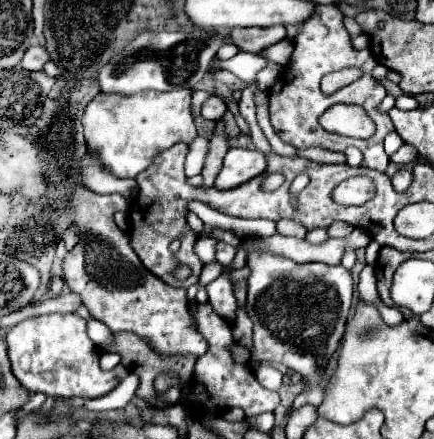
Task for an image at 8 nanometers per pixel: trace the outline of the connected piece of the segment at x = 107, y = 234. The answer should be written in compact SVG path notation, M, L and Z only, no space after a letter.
M73 188L71 192L73 192L73 206L71 206L73 224L81 226L81 242L65 256L63 272L65 272L65 282L69 284L69 288L73 292L81 294L83 304L87 306L91 316L95 320L103 322L113 332L133 332L133 334L141 336L143 340L147 340L151 344L151 350L155 350L157 354L163 354L163 356L173 356L173 354L201 356L203 352L207 352L205 338L199 336L199 332L193 328L187 292L181 288L171 288L171 286L163 284L147 268L143 268L137 254L131 250L129 234L119 230L117 224L113 222L113 214L117 210L129 210L129 202L121 194L101 196L101 194L83 190L83 188Z

